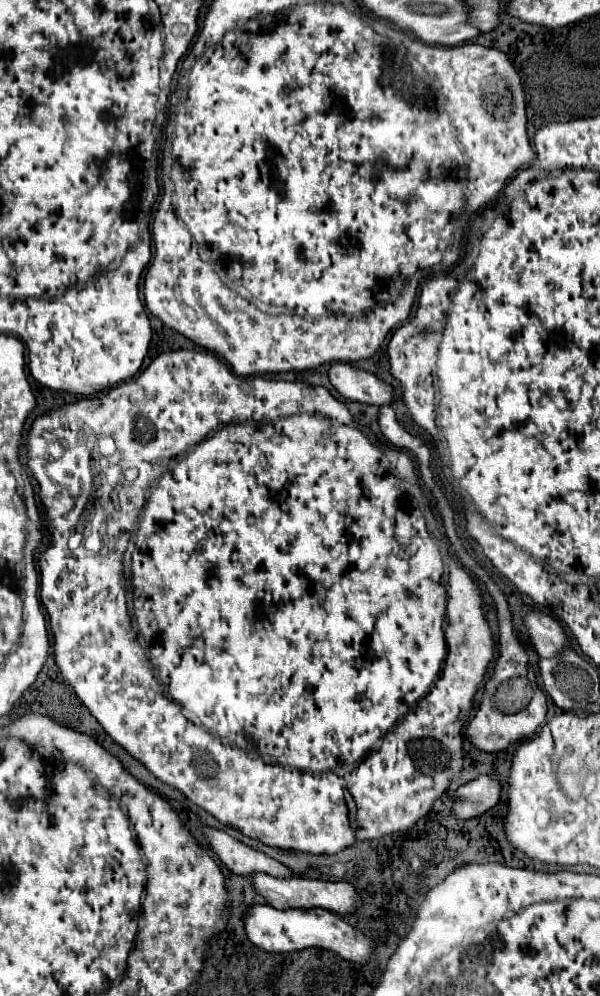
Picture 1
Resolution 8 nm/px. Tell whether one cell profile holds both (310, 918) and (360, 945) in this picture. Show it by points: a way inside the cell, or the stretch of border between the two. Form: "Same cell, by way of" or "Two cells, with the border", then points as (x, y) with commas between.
Same cell, by way of (310, 919), (332, 930), (340, 937)

